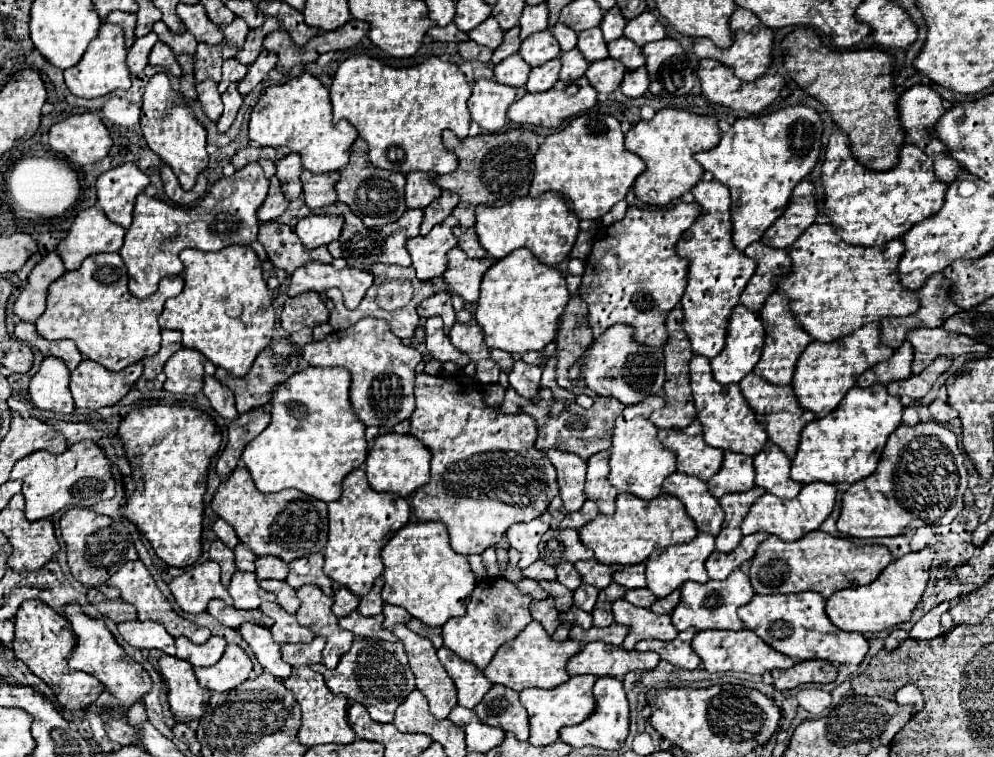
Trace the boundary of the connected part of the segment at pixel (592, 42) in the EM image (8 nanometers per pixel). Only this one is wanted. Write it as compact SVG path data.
M591 27L579 33L579 41L577 41L577 49L583 53L583 57L593 63L599 59L605 59L607 53L607 43L603 41L601 29L599 27Z

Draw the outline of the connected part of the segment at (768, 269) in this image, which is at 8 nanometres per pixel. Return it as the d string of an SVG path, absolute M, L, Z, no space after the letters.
M753 243L743 251L757 263L753 277L743 289L739 303L751 311L759 311L763 301L775 291L775 277L783 277L791 269L791 257L783 249L773 249L763 243Z

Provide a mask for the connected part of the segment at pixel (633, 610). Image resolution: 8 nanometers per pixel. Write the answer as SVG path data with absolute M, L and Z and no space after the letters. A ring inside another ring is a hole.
M625 599L613 601L613 617L617 623L629 629L623 641L623 649L629 649L629 651L641 639L673 641L677 637L677 629L673 627L669 615L657 615L651 609L635 607Z

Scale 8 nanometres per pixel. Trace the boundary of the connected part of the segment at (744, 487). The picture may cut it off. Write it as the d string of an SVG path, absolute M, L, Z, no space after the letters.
M725 453L721 469L707 481L709 493L719 499L727 493L749 491L755 487L755 469L753 457L739 455L739 453Z

